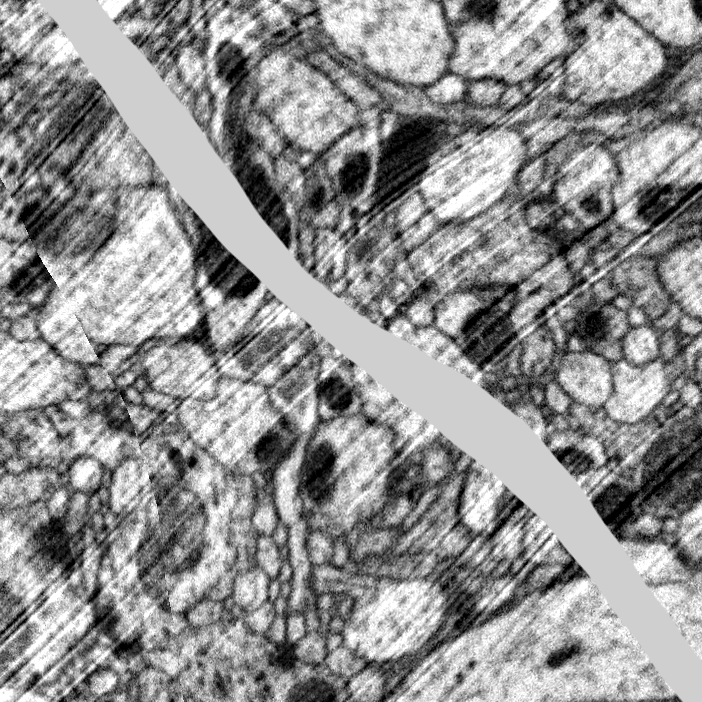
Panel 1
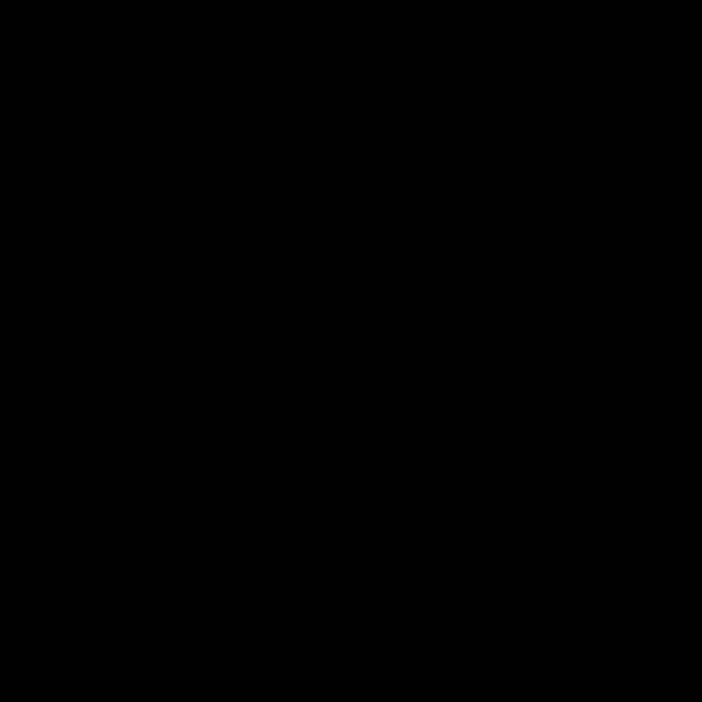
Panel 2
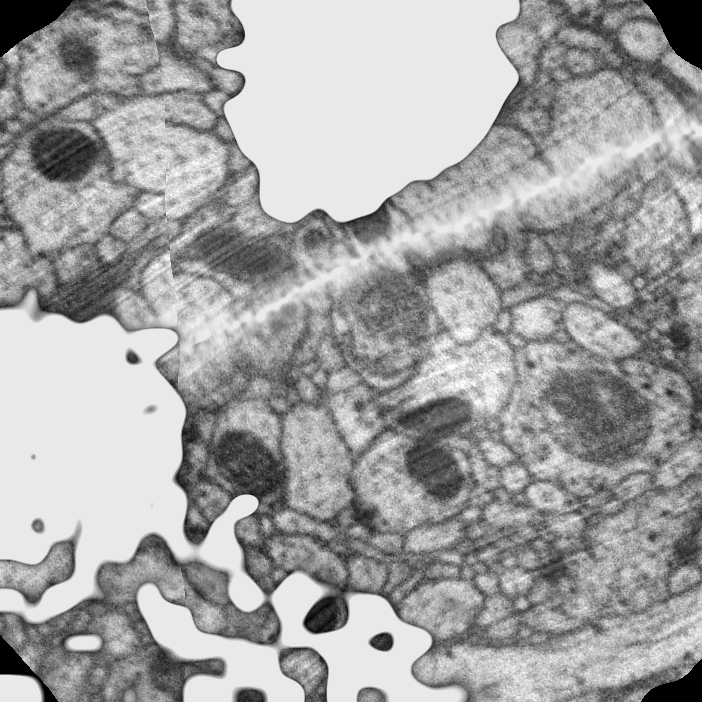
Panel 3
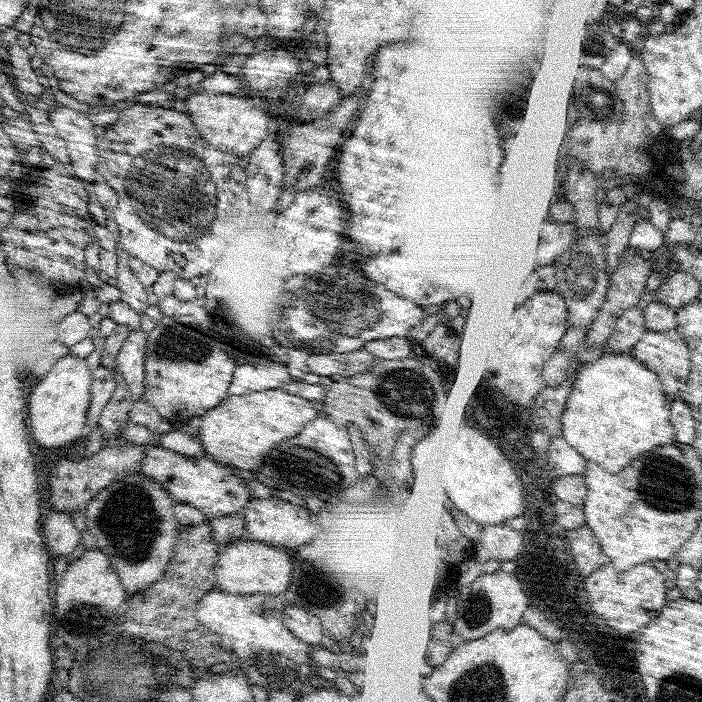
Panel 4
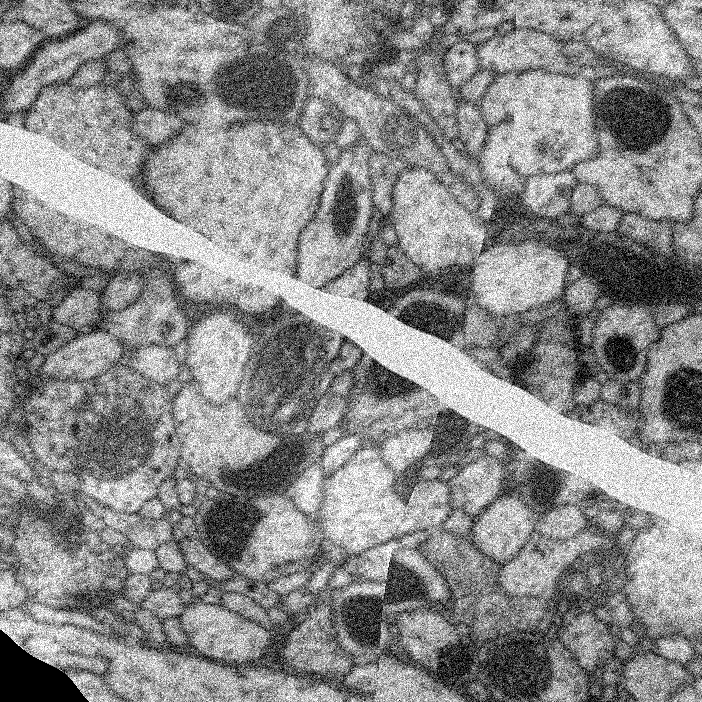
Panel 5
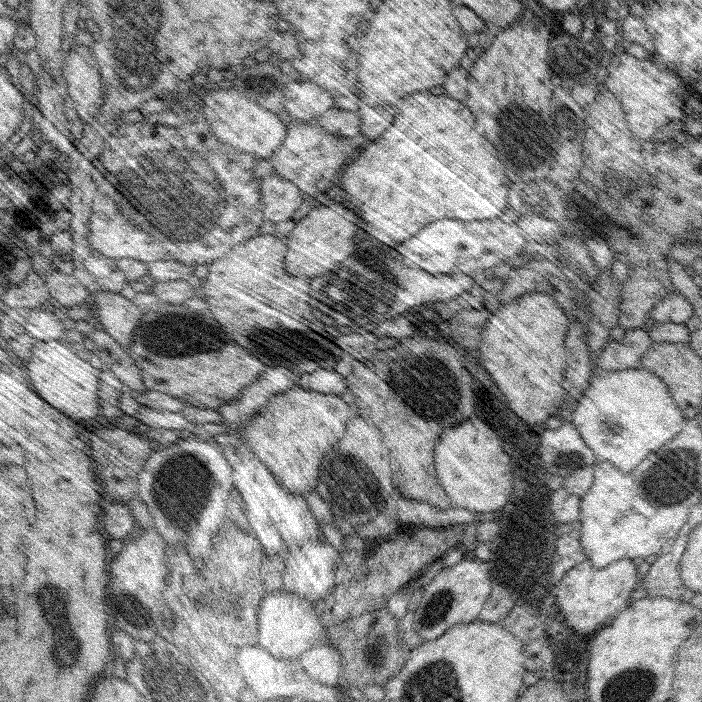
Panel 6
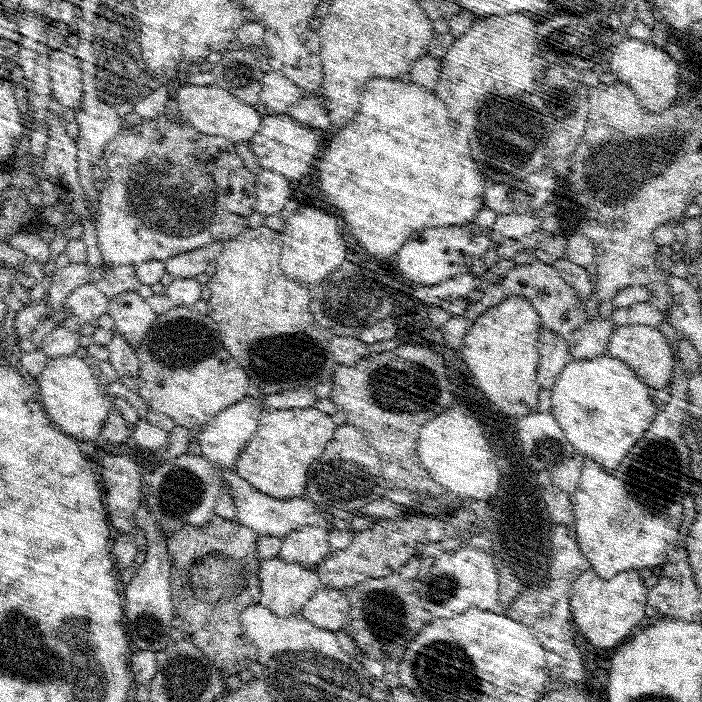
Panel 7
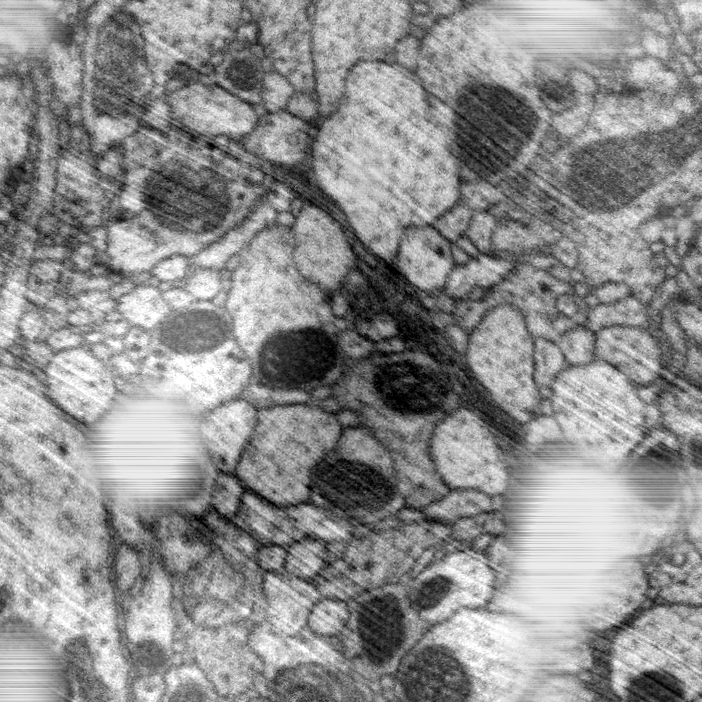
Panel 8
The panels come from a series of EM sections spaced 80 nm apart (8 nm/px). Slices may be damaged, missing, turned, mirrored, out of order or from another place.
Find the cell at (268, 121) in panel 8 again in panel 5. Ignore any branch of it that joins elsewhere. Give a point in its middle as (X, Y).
(155, 317)

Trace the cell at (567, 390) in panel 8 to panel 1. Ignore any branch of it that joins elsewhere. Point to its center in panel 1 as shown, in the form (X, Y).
(396, 30)

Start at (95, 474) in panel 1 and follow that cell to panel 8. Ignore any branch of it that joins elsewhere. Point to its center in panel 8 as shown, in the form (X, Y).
(277, 91)

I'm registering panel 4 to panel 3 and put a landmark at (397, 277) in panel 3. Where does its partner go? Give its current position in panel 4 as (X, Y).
(355, 278)

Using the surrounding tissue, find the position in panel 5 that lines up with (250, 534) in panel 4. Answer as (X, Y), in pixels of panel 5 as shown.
(471, 510)

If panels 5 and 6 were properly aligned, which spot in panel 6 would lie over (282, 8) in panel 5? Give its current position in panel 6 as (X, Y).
(582, 108)

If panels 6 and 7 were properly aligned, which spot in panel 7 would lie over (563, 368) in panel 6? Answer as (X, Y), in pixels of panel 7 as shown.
(541, 356)

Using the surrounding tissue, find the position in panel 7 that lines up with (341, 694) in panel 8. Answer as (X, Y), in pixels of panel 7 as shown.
(345, 683)

